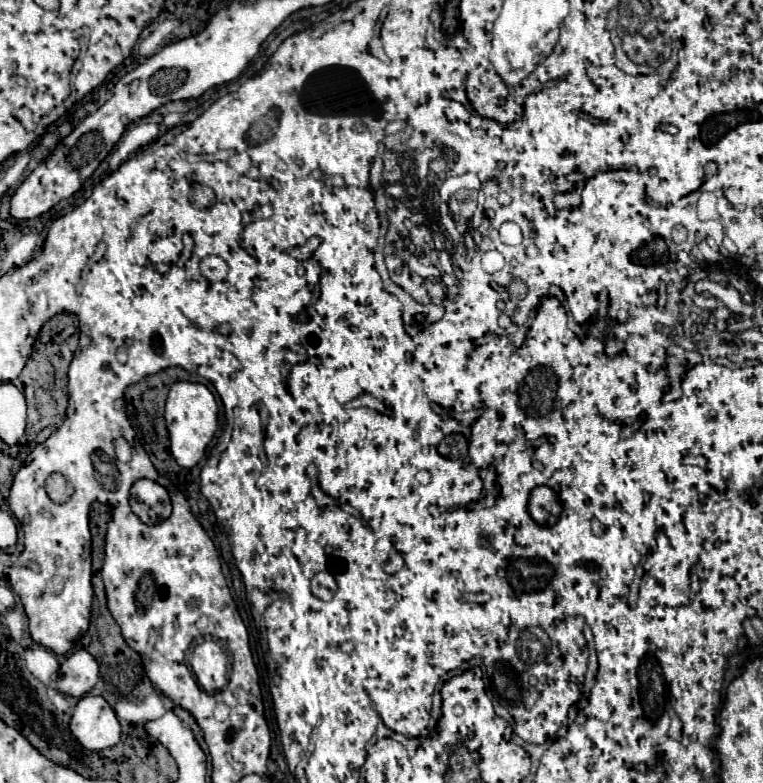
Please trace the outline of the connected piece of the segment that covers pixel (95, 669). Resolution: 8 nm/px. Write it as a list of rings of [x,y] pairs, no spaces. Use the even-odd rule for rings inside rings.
[[[81,649],[71,653],[61,665],[57,687],[61,693],[79,699],[87,695],[97,681],[99,681],[99,665],[85,649]]]

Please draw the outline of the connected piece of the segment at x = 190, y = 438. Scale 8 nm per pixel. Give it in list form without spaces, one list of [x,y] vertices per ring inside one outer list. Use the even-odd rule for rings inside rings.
[[[175,383],[169,391],[167,405],[165,405],[165,421],[171,439],[171,453],[175,461],[185,467],[193,469],[201,457],[205,455],[207,445],[213,439],[218,428],[218,407],[213,393],[201,383]]]

